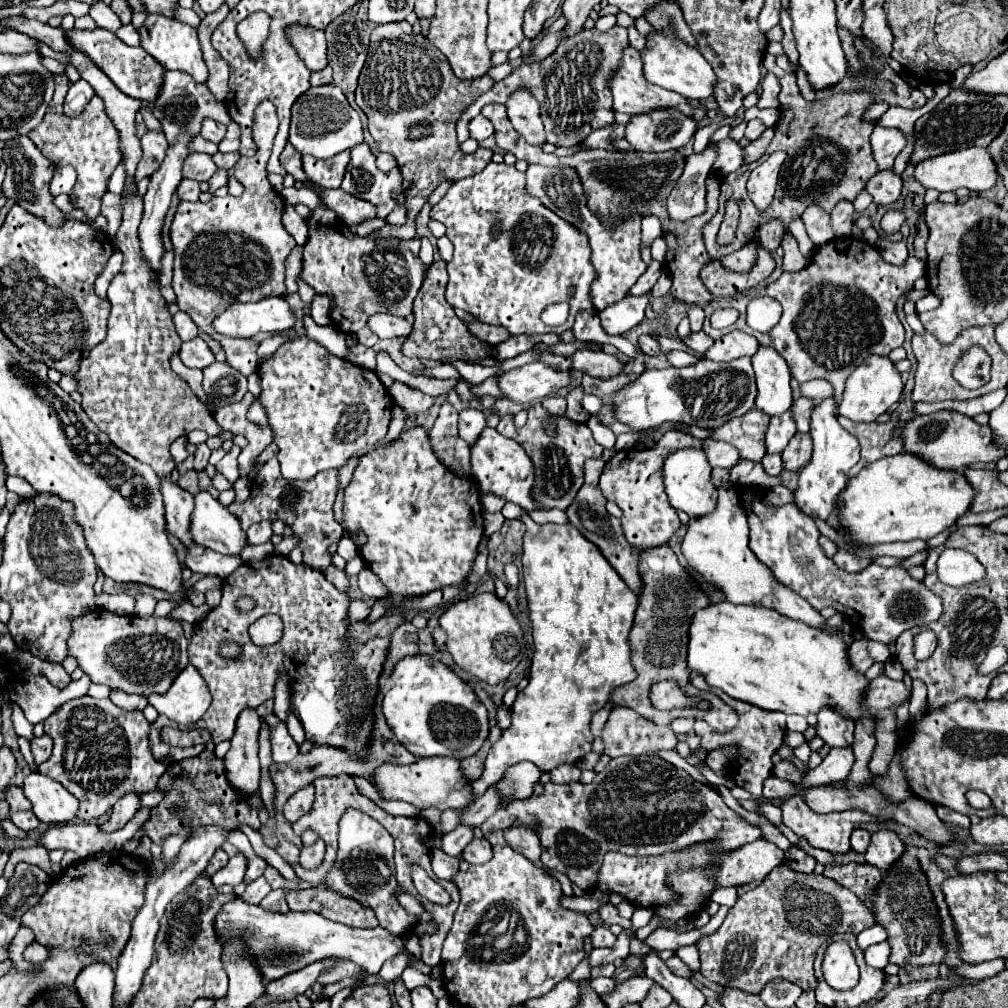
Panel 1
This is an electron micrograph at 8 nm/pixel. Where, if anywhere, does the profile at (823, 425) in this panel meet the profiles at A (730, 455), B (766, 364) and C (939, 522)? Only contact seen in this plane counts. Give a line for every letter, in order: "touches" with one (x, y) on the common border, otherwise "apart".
A: apart
B: apart
C: touches (844, 488)

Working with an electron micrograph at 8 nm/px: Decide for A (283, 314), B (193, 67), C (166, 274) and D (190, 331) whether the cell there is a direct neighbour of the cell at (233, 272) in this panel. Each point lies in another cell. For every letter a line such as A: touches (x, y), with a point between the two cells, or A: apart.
A: touches (240, 303)
B: apart
C: touches (173, 265)
D: touches (191, 319)

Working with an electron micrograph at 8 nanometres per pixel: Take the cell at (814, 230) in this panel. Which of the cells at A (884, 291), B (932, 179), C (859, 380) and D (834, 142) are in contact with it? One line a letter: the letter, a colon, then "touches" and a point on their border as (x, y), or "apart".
A: touches (825, 243)
B: apart
C: apart
D: touches (815, 204)

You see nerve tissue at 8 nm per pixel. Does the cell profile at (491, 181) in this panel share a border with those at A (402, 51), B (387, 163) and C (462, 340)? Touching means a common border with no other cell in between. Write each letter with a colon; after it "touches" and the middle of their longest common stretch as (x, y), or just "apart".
A: touches (472, 174)
B: apart
C: touches (446, 286)

